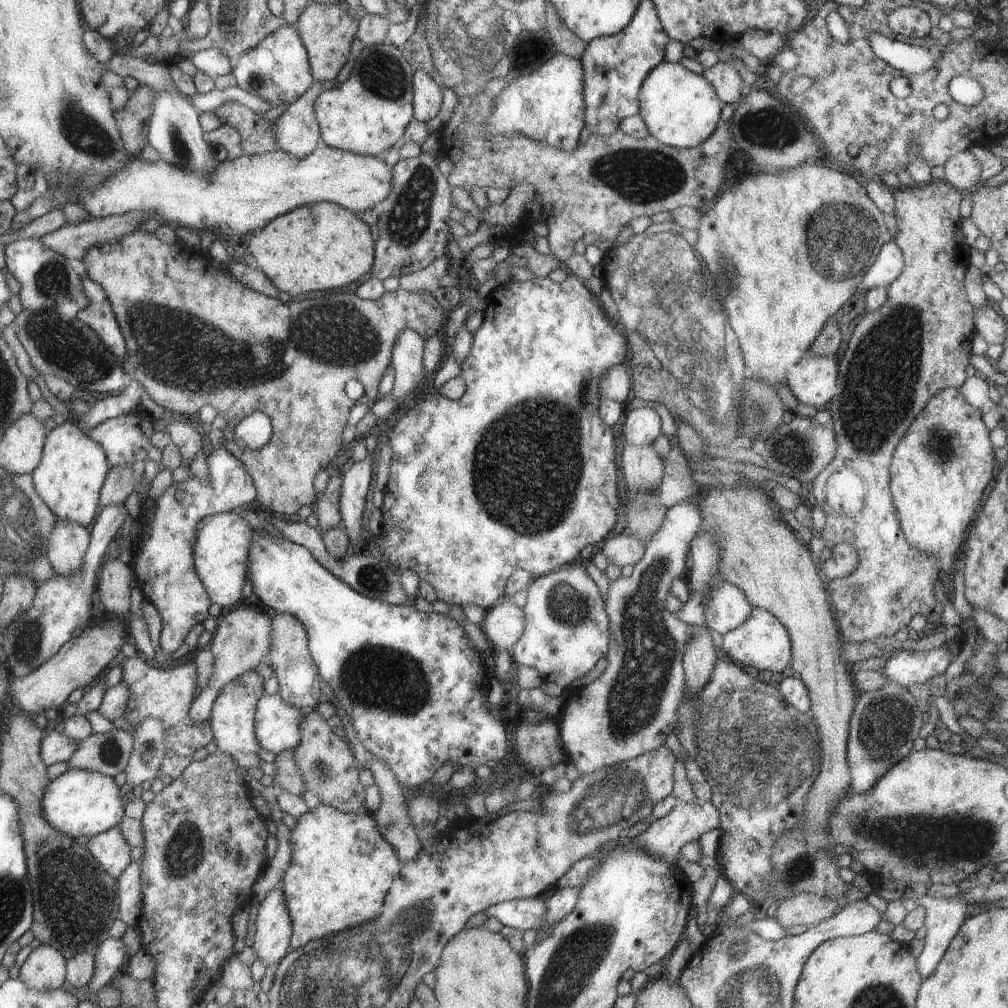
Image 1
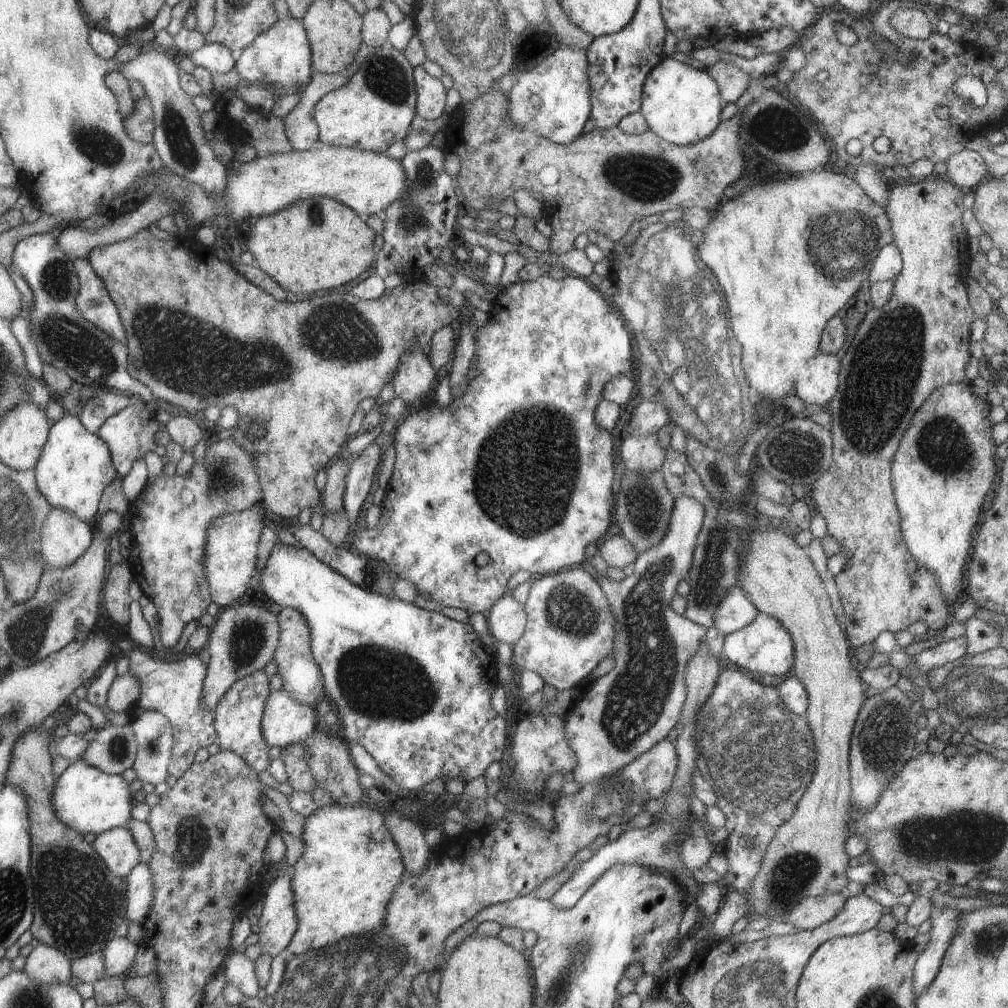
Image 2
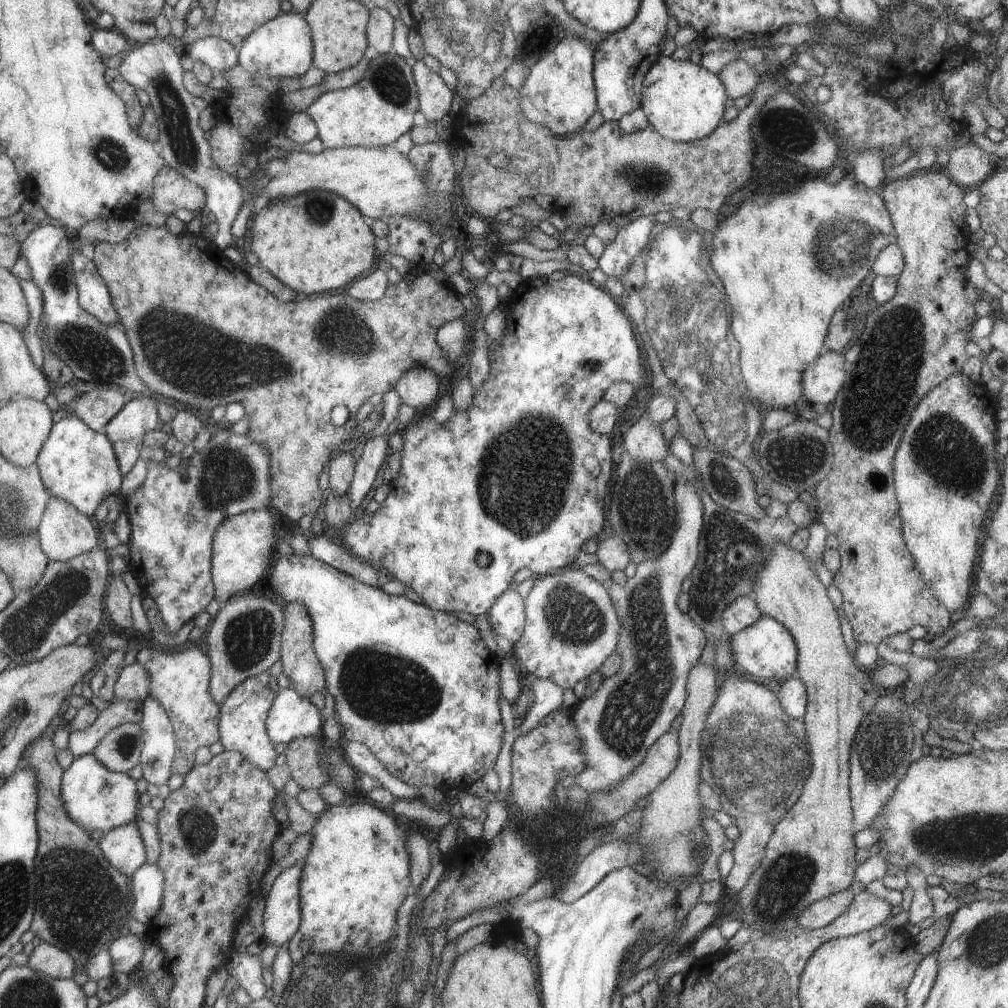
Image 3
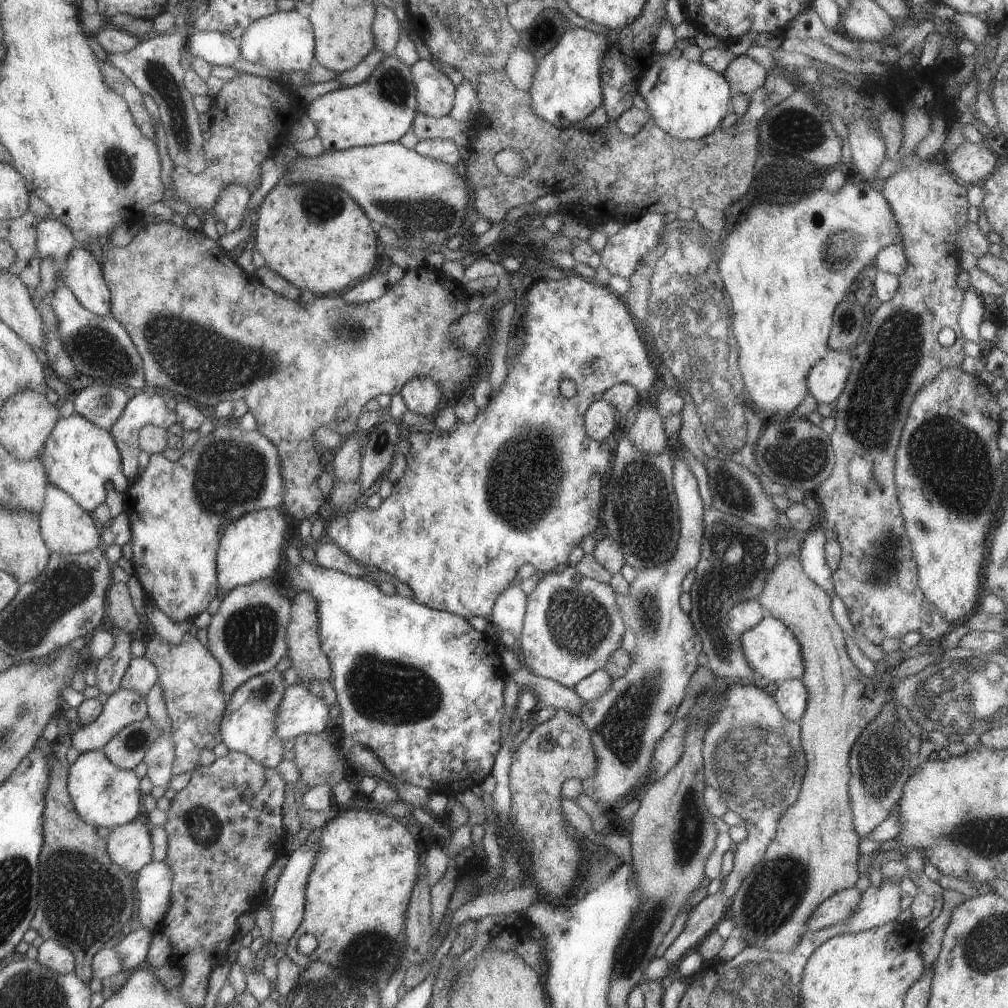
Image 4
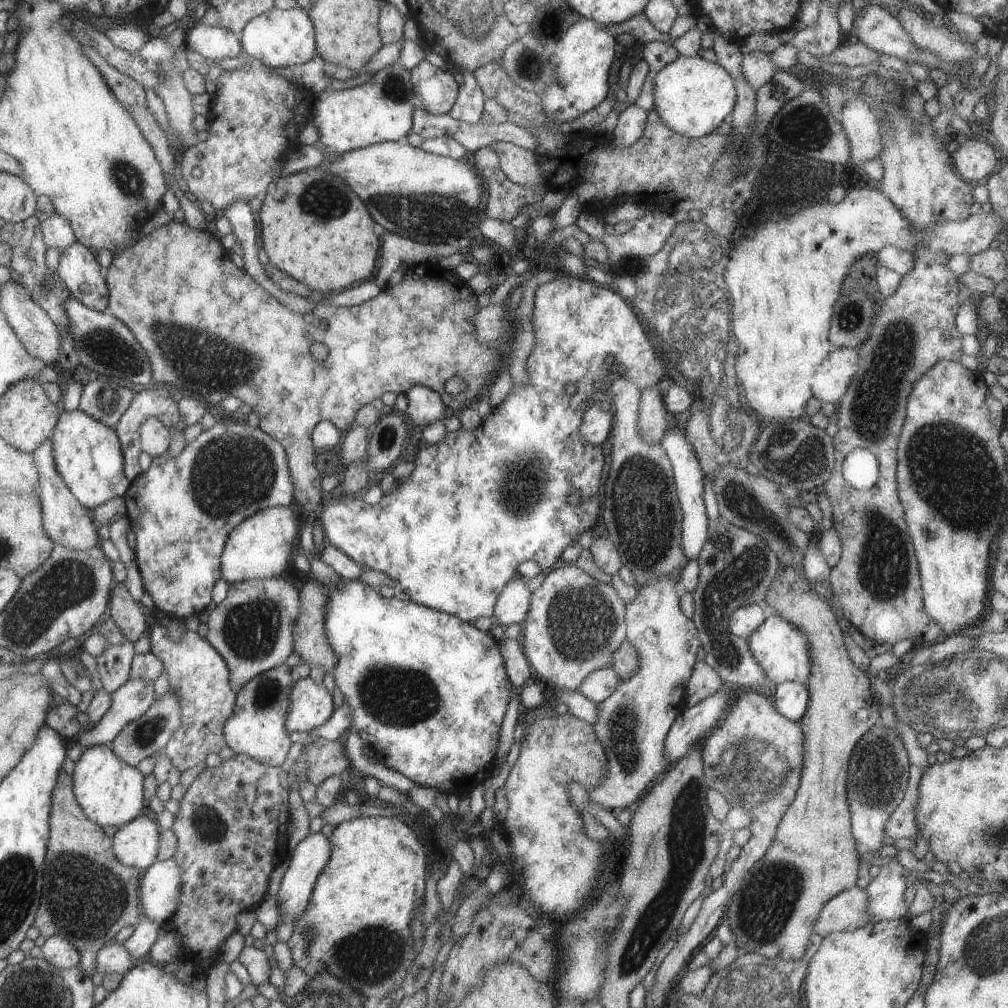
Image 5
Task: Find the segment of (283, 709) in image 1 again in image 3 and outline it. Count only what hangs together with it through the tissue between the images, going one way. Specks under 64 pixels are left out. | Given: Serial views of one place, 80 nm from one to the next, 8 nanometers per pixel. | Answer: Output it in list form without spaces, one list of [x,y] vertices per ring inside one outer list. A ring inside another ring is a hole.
[[[293,688],[280,689],[265,720],[271,742],[287,744],[297,736],[321,737],[324,720],[321,710]]]

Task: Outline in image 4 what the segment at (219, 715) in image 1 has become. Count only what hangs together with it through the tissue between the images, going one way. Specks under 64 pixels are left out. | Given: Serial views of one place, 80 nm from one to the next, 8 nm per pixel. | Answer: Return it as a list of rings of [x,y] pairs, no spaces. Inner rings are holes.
[[[272,669],[245,680],[230,695],[220,722],[221,741],[229,751],[241,752],[264,768],[274,768],[281,762],[284,742],[275,732],[273,718],[286,686],[283,674]]]

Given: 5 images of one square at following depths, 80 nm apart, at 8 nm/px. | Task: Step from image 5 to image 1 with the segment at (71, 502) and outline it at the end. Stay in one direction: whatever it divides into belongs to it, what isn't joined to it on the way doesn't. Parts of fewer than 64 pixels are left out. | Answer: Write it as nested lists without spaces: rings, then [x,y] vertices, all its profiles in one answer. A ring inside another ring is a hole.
[[[56,519],[48,536],[46,557],[55,574],[75,577],[90,541],[90,532],[78,524]]]

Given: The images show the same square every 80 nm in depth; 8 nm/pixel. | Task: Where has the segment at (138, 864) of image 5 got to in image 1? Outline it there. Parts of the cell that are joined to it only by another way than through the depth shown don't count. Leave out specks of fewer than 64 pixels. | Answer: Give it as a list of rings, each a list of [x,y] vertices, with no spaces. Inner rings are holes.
[[[117,827],[90,836],[84,847],[97,864],[114,879],[131,861],[129,845]]]

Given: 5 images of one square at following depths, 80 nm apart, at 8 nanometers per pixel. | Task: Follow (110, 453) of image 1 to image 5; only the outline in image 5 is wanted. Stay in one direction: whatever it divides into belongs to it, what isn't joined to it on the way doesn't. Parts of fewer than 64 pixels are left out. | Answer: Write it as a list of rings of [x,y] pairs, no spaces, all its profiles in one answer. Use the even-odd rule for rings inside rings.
[[[149,386],[148,388],[135,389],[133,398],[130,400],[129,406],[124,410],[124,413],[119,418],[117,424],[113,425],[115,434],[117,435],[121,456],[123,461],[123,472],[125,476],[132,481],[141,470],[138,463],[138,456],[141,453],[140,450],[140,436],[138,435],[138,428],[141,423],[149,417],[155,417],[157,420],[161,421],[163,426],[173,429],[175,424],[180,420],[180,414],[178,411],[178,404],[173,402],[170,398],[168,392],[165,390],[157,390],[156,387]]]

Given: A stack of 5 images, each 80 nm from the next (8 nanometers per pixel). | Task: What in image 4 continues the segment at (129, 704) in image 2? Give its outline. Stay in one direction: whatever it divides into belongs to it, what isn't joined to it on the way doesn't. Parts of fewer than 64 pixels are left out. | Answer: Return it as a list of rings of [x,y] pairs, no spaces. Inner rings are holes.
[[[145,656],[141,658],[133,658],[121,678],[120,688],[127,688],[137,692],[139,696],[145,697],[151,686],[157,682],[157,670],[153,666],[153,662]]]

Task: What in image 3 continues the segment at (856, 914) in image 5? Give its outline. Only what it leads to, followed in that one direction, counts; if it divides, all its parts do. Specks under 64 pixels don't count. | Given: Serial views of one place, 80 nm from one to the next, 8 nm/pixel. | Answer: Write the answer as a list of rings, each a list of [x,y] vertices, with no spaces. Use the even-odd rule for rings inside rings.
[[[850,889],[825,896],[809,904],[807,908],[803,908],[801,914],[796,918],[795,925],[805,930],[826,926],[849,908],[853,898],[855,895]]]

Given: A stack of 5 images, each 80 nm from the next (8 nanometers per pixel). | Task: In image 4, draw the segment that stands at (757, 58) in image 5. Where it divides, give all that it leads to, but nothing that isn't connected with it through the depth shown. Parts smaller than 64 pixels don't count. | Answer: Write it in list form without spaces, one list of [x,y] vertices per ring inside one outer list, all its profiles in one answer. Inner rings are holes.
[[[740,55],[729,63],[722,74],[723,78],[729,82],[732,94],[741,92],[741,94],[751,95],[765,82],[768,72],[755,60],[746,55]]]

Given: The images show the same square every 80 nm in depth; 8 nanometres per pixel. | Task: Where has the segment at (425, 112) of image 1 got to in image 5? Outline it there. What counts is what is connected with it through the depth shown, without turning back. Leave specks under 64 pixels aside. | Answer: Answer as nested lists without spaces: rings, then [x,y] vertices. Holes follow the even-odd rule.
[[[426,59],[409,71],[416,105],[432,115],[448,114],[458,93],[452,72],[441,70]]]

